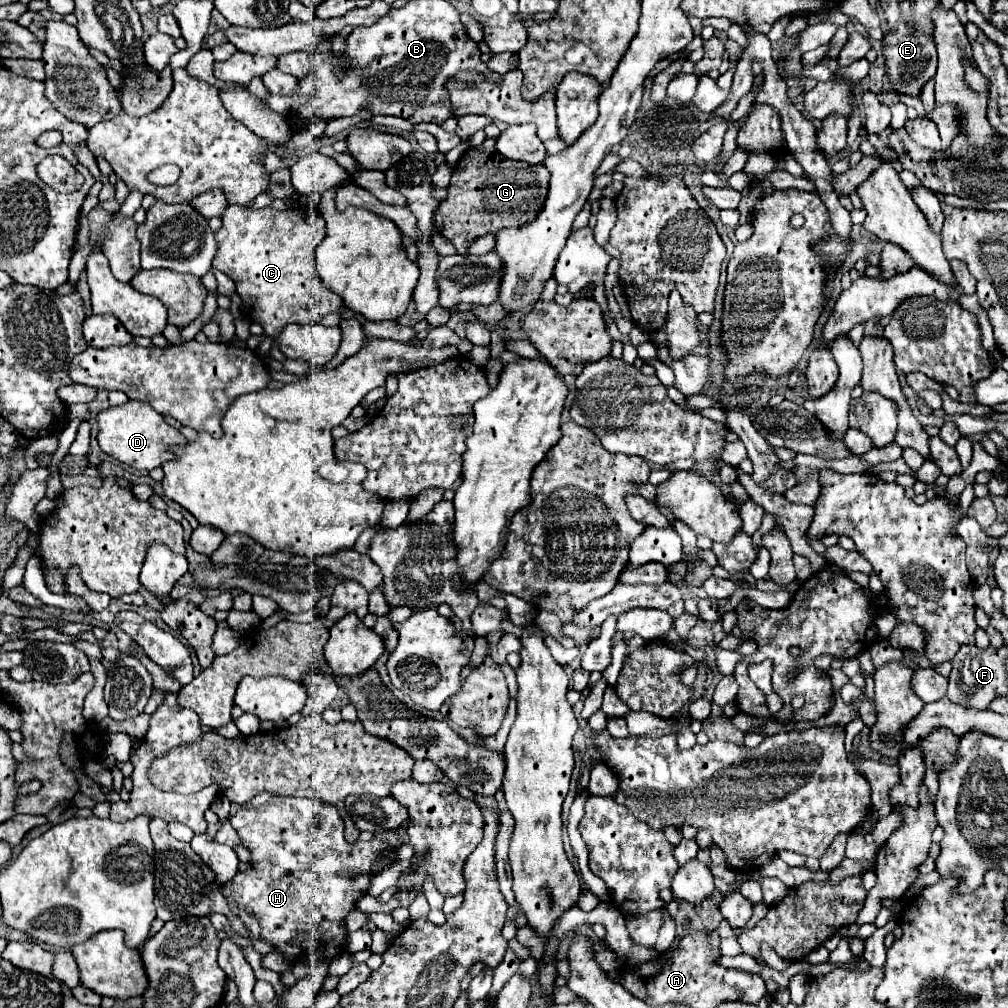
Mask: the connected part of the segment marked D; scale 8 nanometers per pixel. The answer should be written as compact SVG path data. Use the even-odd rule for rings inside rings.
M127 402L123 406L103 410L97 416L97 422L99 422L97 436L99 448L111 458L137 470L153 470L163 462L173 460L175 454L171 452L171 446L183 446L187 442L179 430L171 428L165 422L165 418L145 402Z

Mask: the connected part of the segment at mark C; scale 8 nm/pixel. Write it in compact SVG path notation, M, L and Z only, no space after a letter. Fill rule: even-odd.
M227 206L223 226L215 234L217 256L213 258L213 268L233 278L245 314L261 324L269 338L277 338L287 324L315 324L341 308L341 298L333 296L317 276L315 248L323 238L325 220L311 210L281 212Z

